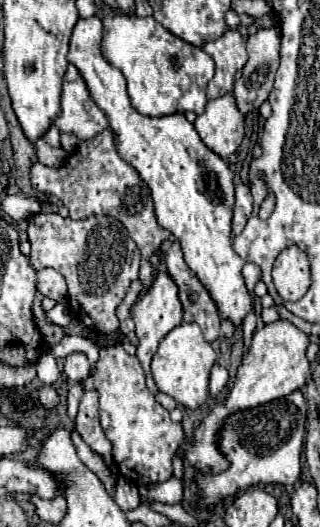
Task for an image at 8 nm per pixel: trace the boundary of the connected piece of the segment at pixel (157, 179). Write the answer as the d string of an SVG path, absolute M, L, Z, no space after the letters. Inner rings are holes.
M99 16L91 18L79 18L73 36L69 42L69 54L67 60L77 66L77 70L83 74L89 92L95 100L95 104L107 114L109 118L109 128L117 134L117 150L125 162L129 162L143 178L143 182L151 190L151 198L155 204L155 214L159 226L169 230L181 244L185 262L187 266L197 274L199 282L207 288L209 296L217 304L219 316L233 322L233 326L241 326L243 318L253 312L253 294L245 288L241 268L245 266L245 260L235 254L231 248L233 238L231 238L231 218L233 218L233 202L235 202L235 184L233 184L233 172L229 164L213 154L199 138L197 130L193 124L183 116L183 114L171 114L171 116L159 116L159 118L149 118L139 114L131 104L129 96L125 90L125 78L123 74L107 62L107 58L101 52L101 38L103 38L103 24Z

